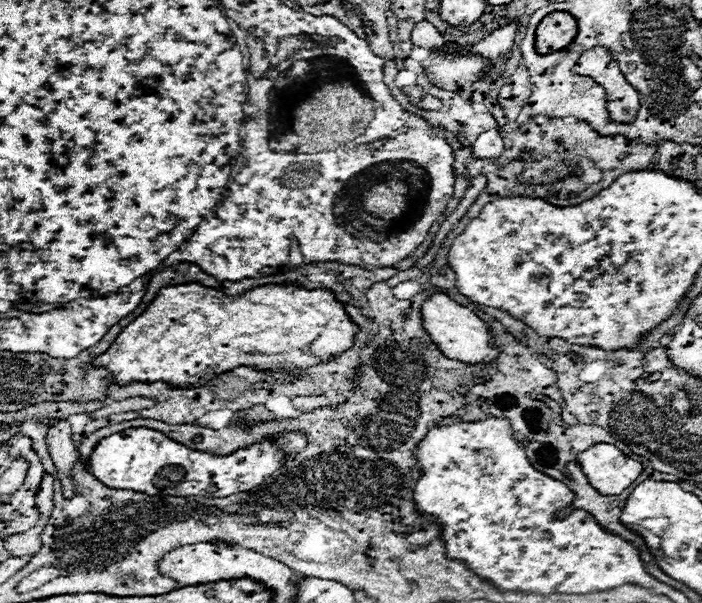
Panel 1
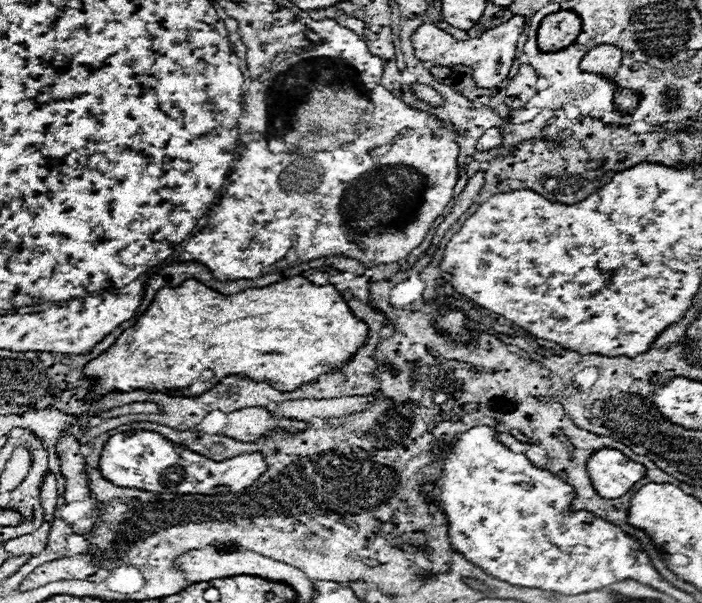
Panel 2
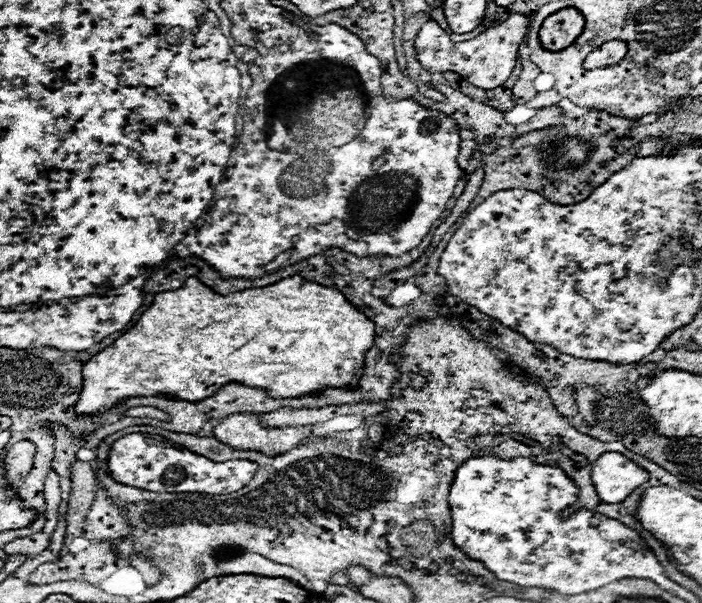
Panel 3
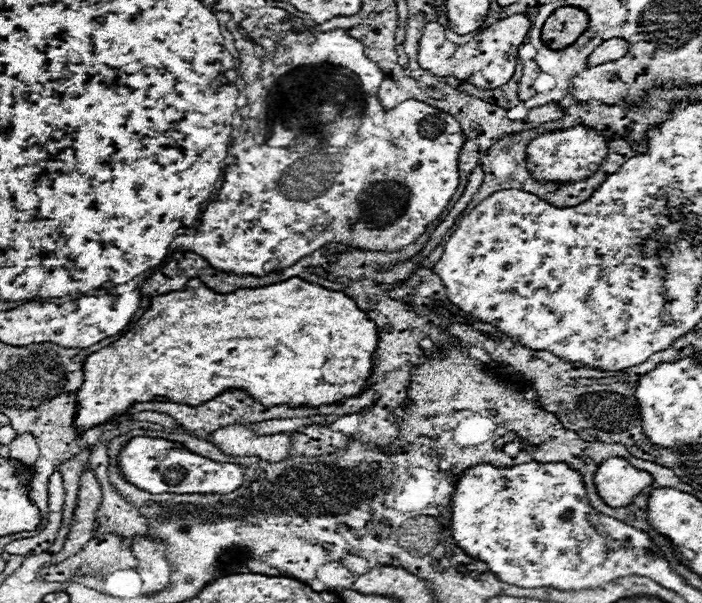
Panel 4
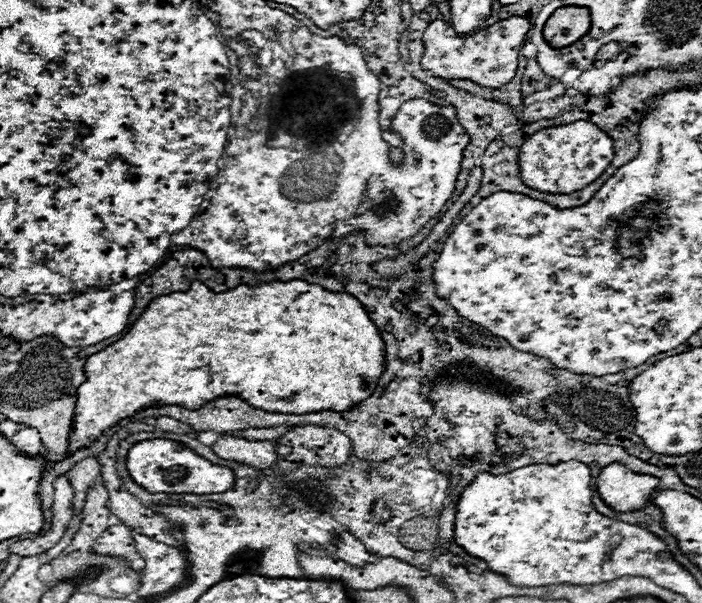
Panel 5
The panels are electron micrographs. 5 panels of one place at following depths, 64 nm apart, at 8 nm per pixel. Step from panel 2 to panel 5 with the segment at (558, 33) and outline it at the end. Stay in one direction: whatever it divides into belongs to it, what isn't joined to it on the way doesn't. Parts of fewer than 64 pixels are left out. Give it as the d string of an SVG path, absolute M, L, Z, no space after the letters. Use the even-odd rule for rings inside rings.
M584 6L558 8L544 26L544 38L554 48L574 44L590 30L590 12Z

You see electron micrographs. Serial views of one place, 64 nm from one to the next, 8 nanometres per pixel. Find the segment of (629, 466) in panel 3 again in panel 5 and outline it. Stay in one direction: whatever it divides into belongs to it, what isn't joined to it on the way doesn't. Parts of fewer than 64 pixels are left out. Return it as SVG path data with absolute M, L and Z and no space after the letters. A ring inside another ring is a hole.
M610 464L596 478L600 498L618 512L634 512L646 508L658 492L658 486L658 478L630 472L624 464Z

